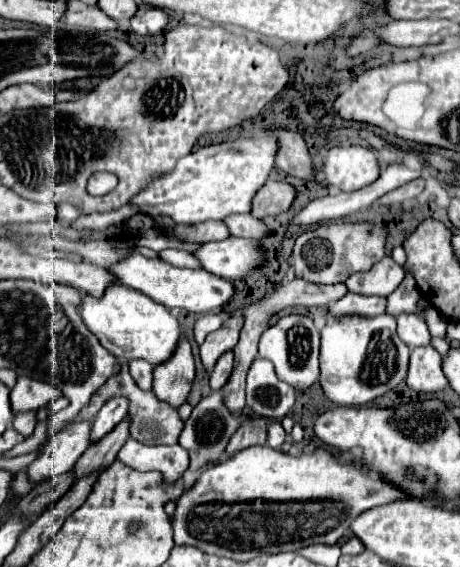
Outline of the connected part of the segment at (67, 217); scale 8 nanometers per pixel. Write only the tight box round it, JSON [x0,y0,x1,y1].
[57,205,81,223]

